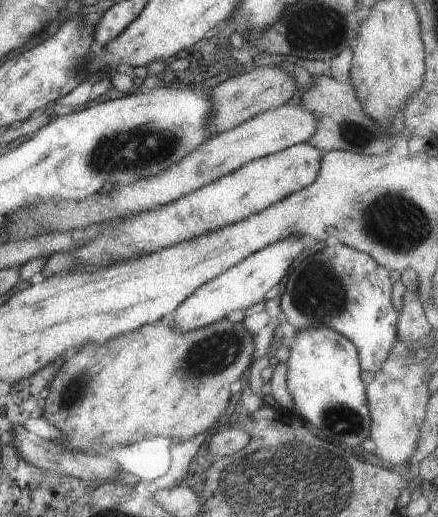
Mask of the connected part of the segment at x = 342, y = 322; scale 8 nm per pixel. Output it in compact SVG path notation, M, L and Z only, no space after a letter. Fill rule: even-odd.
M341 243L326 246L303 258L287 276L280 311L297 331L315 325L339 331L355 345L361 370L376 373L397 336L398 312L389 300L391 282L387 272L364 252Z

